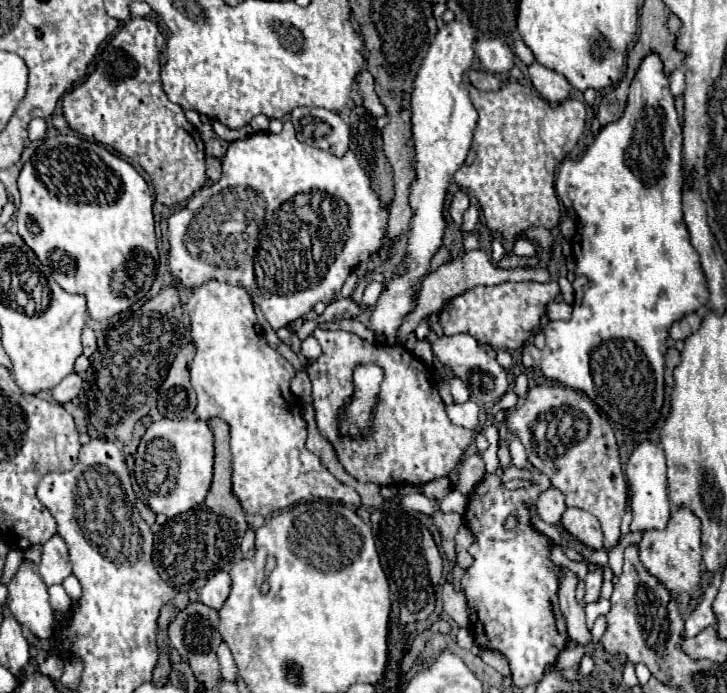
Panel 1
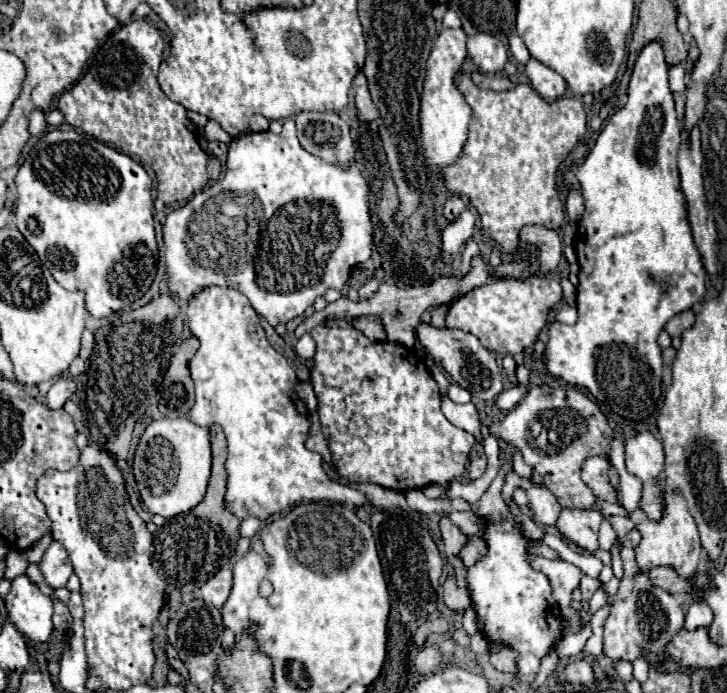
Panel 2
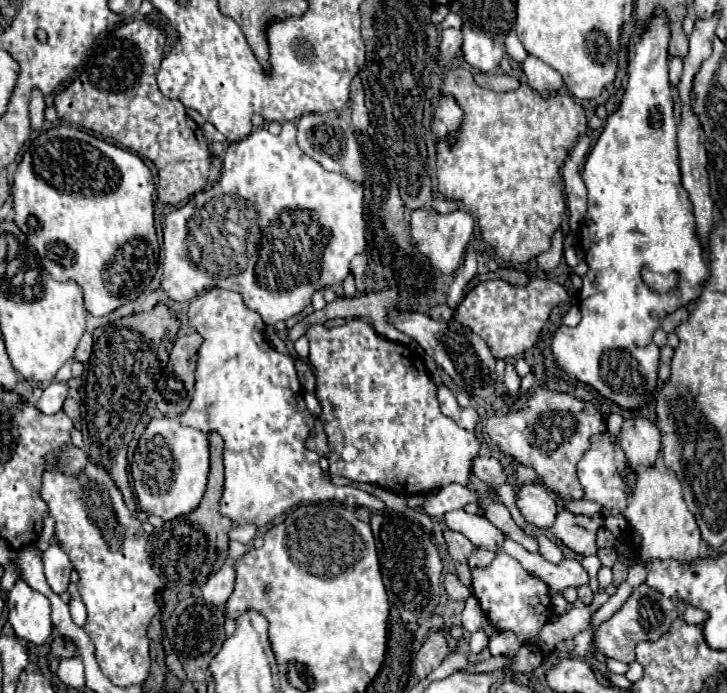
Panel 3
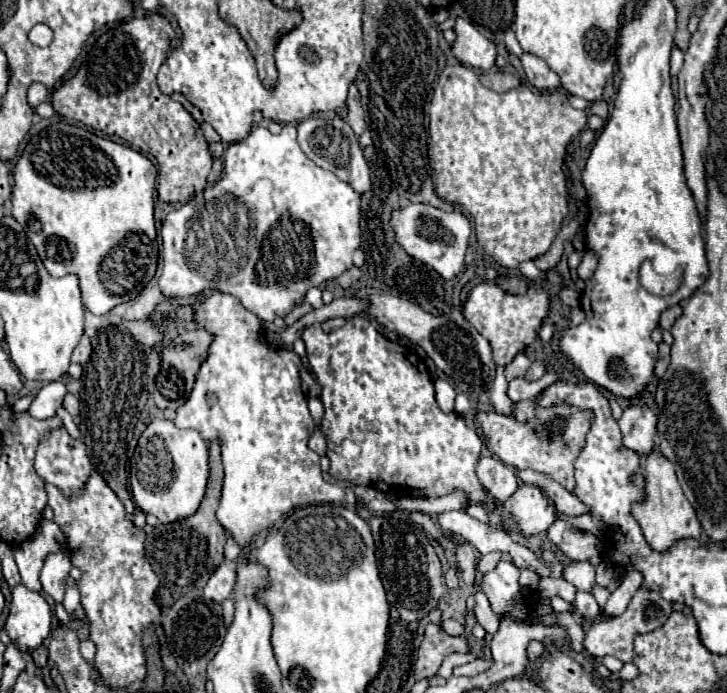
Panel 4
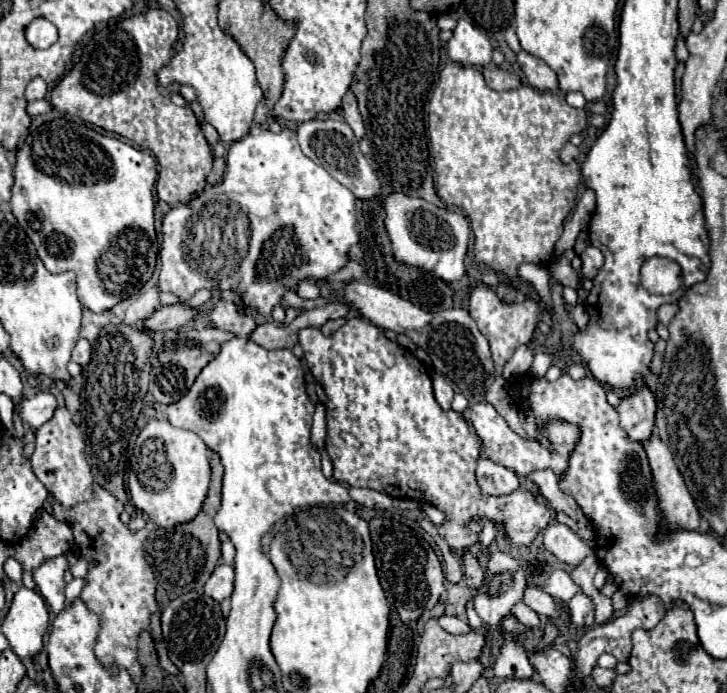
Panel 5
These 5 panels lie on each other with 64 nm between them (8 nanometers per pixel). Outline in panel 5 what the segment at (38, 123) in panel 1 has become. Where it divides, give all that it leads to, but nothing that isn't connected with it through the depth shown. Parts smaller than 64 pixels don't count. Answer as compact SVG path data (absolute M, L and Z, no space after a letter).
M34 78L34 80L26 86L26 100L28 100L28 102L42 100L42 98L46 98L46 94L48 94L48 86L46 86L46 82L40 80L40 78Z

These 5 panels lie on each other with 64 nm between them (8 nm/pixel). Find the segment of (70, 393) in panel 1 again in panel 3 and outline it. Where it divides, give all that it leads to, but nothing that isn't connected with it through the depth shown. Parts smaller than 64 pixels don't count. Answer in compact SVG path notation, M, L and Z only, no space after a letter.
M50 382L36 406L44 414L56 414L58 410L62 410L66 396L68 396L68 384L66 382Z

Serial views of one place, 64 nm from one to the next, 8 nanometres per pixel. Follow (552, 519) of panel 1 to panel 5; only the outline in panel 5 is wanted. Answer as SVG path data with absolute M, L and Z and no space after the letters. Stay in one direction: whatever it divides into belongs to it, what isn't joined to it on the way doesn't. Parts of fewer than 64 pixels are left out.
M350 316L350 318L346 320L346 324L344 324L338 332L334 332L334 334L330 334L330 336L324 336L324 334L320 332L320 328L314 328L314 326L312 326L312 328L302 328L302 330L300 330L300 346L302 346L302 350L304 350L304 358L306 358L306 364L308 364L310 372L312 372L312 376L316 378L318 384L322 384L322 388L324 388L324 392L326 392L326 398L328 398L328 400L326 400L326 450L328 450L328 454L330 454L330 458L332 458L332 466L334 466L334 474L332 474L332 476L334 476L338 482L346 482L346 484L350 484L350 486L368 486L368 488L386 492L386 494L390 494L392 498L410 498L410 500L434 504L436 508L440 508L440 510L448 516L448 522L442 524L442 526L438 528L438 532L440 532L440 536L450 544L450 548L454 548L454 550L464 550L464 548L472 546L472 544L478 540L478 532L482 530L482 520L484 520L484 518L490 518L492 522L502 524L502 530L506 532L506 538L508 538L508 542L510 542L514 548L528 546L528 544L548 526L548 522L552 520L552 514L554 514L554 512L552 512L552 508L550 508L538 494L534 494L532 490L518 488L516 492L512 492L512 494L508 494L508 496L484 496L484 494L480 492L480 486L478 486L478 482L476 482L476 462L478 462L478 458L480 458L480 438L468 428L468 424L466 424L466 420L462 418L462 414L458 414L458 412L454 412L454 410L442 410L442 408L438 406L438 402L436 402L436 398L434 398L434 390L432 390L432 380L430 380L424 364L422 364L410 350L406 350L406 348L398 346L396 342L392 342L390 338L386 338L386 334L384 334L380 328L376 328L368 318L364 318L364 316Z

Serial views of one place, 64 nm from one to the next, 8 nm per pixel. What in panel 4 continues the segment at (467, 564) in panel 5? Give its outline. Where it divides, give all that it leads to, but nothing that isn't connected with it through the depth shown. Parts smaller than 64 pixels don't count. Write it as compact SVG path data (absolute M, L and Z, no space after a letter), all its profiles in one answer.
M458 542L456 544L456 564L462 574L462 580L472 586L476 580L476 550L468 542Z

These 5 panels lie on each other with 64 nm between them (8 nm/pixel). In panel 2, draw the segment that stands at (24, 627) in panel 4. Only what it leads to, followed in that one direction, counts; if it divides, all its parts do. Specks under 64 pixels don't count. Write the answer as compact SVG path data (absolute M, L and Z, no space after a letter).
M20 574L12 580L10 594L4 602L8 618L24 636L36 642L46 642L50 638L54 626L52 600L28 578L28 574Z

